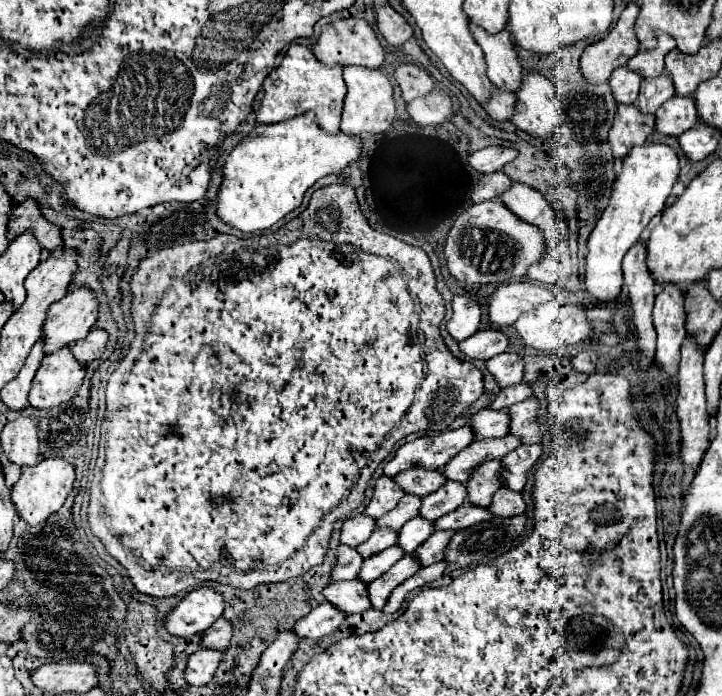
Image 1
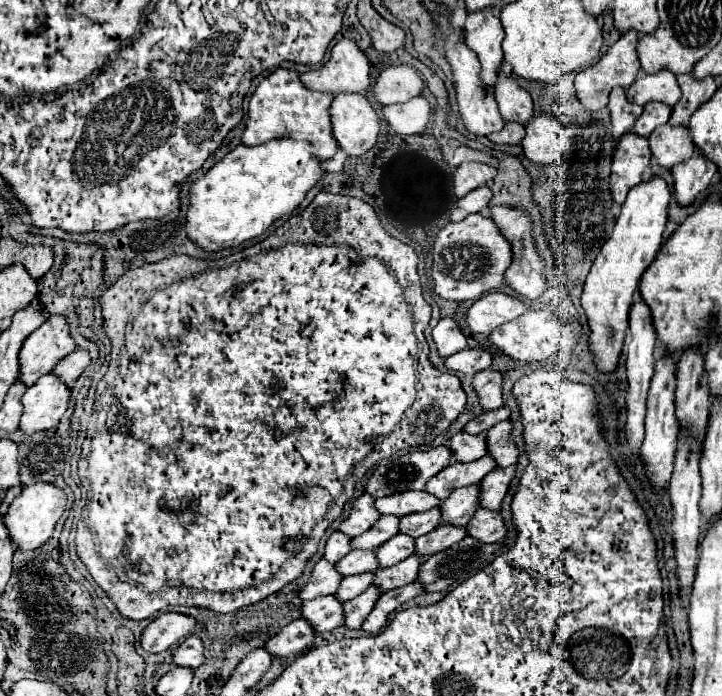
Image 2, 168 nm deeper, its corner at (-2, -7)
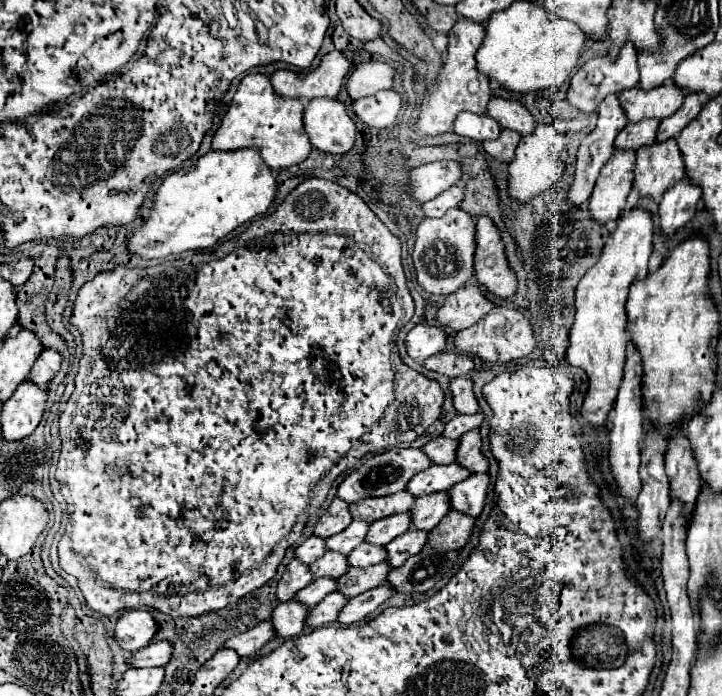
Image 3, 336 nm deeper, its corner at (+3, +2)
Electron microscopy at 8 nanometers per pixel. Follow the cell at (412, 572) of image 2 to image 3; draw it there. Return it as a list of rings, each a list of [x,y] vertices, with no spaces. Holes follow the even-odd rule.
[[[377,563],[365,569],[349,569],[345,575],[337,579],[337,591],[343,593],[347,599],[357,597],[373,587],[379,587],[385,583],[385,573],[389,573],[391,567],[385,563]]]

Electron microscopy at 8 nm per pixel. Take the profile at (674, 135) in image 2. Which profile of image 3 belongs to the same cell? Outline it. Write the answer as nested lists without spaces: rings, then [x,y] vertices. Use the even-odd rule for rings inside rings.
[[[665,141],[665,145],[637,153],[633,187],[639,189],[641,197],[659,203],[665,191],[681,179],[685,179],[685,165],[681,165],[681,153],[677,153],[675,141]]]

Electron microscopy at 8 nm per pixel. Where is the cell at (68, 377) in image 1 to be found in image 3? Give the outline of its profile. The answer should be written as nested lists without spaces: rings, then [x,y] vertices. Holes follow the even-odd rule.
[[[23,381],[15,389],[11,399],[5,401],[1,413],[5,441],[21,441],[37,429],[45,411],[45,397],[47,393],[37,389],[31,381]]]

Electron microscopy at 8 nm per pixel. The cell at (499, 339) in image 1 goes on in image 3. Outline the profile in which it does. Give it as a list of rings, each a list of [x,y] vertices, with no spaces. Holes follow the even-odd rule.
[[[439,353],[423,361],[425,371],[433,371],[439,375],[445,375],[449,379],[467,375],[473,371],[473,359],[471,357],[461,357],[459,353]]]

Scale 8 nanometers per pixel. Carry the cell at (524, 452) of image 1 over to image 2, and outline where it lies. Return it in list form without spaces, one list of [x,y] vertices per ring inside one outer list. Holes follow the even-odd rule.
[[[516,464],[506,466],[506,468],[496,468],[490,474],[486,474],[486,478],[482,478],[480,482],[480,488],[482,488],[480,506],[490,508],[490,510],[500,510],[514,474],[516,474]]]

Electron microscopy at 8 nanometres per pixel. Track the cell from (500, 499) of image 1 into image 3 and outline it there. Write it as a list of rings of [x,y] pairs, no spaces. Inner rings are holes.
[[[449,513],[449,517],[443,517],[437,527],[429,531],[425,547],[435,551],[461,549],[473,531],[473,523],[475,519],[471,517],[459,517],[459,513]]]

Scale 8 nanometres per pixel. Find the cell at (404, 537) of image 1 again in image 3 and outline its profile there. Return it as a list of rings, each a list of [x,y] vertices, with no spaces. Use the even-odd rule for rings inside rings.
[[[357,545],[349,555],[347,555],[347,563],[349,567],[371,567],[375,563],[385,561],[385,549],[377,549],[377,545]]]

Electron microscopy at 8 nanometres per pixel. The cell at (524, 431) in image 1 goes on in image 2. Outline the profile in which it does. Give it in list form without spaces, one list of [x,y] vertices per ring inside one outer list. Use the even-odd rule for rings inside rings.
[[[504,420],[488,430],[488,452],[494,456],[496,466],[510,466],[518,462],[520,450],[512,438],[512,422]]]

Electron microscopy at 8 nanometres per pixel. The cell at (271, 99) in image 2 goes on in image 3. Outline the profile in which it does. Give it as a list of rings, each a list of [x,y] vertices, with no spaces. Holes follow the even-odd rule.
[[[257,73],[247,75],[237,93],[223,115],[219,129],[213,135],[211,151],[235,151],[235,149],[257,149],[261,159],[271,171],[283,171],[291,165],[297,165],[307,159],[311,153],[309,137],[303,131],[303,103],[301,101],[285,101],[269,89],[269,75]]]

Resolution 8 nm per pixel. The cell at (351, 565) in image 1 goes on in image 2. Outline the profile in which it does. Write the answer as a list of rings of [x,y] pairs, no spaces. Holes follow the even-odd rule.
[[[320,560],[314,570],[312,576],[308,580],[308,584],[302,588],[302,598],[304,600],[312,600],[326,594],[334,594],[338,590],[342,582],[342,574],[336,570],[336,564],[328,562],[328,560]]]

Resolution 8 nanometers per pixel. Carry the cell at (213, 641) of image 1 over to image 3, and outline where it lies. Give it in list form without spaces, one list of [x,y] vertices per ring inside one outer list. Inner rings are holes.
[[[155,641],[149,643],[145,649],[139,649],[133,653],[133,657],[127,661],[129,667],[141,669],[141,667],[163,667],[169,663],[171,657],[171,645],[167,641]]]

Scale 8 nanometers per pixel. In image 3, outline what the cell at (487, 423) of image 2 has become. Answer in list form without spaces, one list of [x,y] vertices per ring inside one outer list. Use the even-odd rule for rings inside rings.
[[[475,413],[475,415],[457,415],[457,417],[453,417],[445,425],[441,435],[447,437],[447,439],[459,439],[463,433],[467,433],[471,429],[477,429],[481,425],[481,421],[483,421],[481,413]]]

